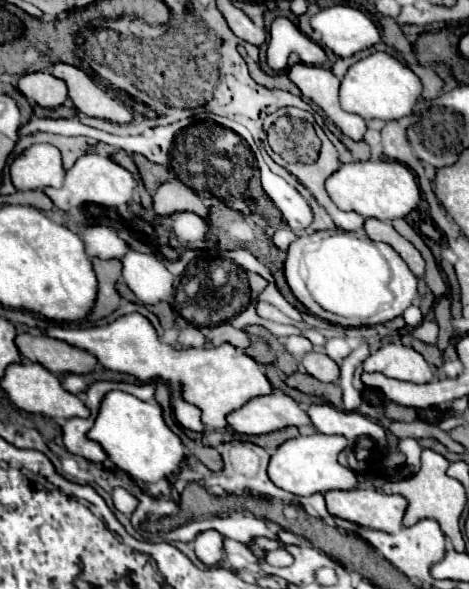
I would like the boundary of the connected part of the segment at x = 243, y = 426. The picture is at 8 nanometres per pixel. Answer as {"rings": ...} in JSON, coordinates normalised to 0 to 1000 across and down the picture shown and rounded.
{"rings":[[[595,662],[557,676],[535,676],[522,689],[497,696],[484,716],[484,727],[505,737],[569,737],[608,723],[663,720],[638,686]]]}

